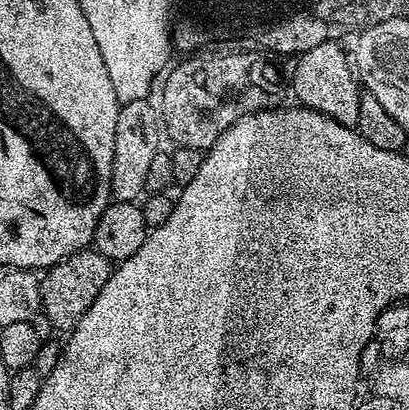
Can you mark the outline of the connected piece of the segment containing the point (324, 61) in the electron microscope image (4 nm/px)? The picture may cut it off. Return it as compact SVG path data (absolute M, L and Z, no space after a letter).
M336 40L319 42L319 46L307 50L304 59L297 56L293 68L293 92L300 107L310 108L343 126L356 129L363 89L346 49L344 52L341 46Z

